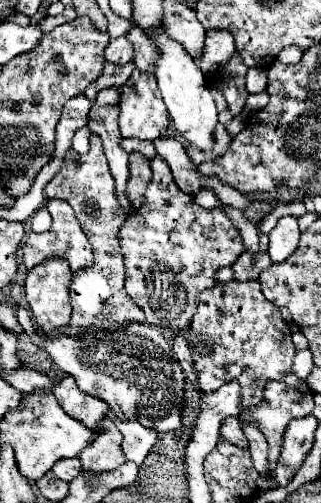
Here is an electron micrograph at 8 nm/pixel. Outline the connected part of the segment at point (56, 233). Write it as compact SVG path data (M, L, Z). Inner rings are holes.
M49 199L47 201L47 209L53 217L53 225L47 233L41 233L41 235L27 235L25 241L23 241L23 261L25 261L25 267L31 269L33 265L39 265L41 261L49 259L51 255L57 255L57 257L63 257L69 261L71 265L71 271L77 271L81 267L89 267L91 261L93 261L93 255L91 255L91 245L87 241L87 237L83 235L81 231L81 225L71 209L71 205L63 199Z

